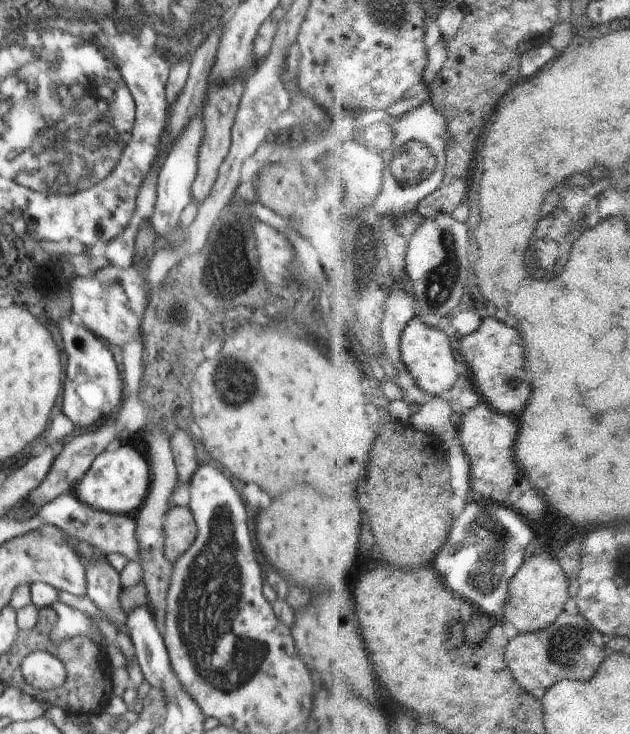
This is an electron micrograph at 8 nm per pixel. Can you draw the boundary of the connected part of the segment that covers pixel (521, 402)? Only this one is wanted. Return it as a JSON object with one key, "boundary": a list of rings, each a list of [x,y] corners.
{"boundary":[[[488,317],[483,320],[480,330],[467,336],[461,346],[466,357],[465,370],[474,381],[481,400],[488,401],[496,412],[522,415],[532,400],[534,390],[526,378],[526,346],[516,326],[500,322],[496,317]]]}

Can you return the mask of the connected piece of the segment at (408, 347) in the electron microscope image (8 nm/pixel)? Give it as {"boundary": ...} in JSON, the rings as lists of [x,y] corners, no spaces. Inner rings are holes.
{"boundary":[[[416,317],[405,330],[402,338],[402,358],[408,366],[408,370],[412,372],[416,384],[431,398],[447,396],[449,390],[452,390],[456,386],[456,382],[460,380],[460,375],[464,370],[454,356],[450,337],[451,335],[446,331],[434,328],[430,324],[426,324],[422,318]]]}

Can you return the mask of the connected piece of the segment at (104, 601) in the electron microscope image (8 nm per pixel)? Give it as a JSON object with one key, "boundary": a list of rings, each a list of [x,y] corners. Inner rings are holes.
{"boundary":[[[106,560],[98,562],[83,561],[86,578],[86,595],[94,605],[113,623],[124,625],[127,612],[121,608],[119,595],[122,590],[119,573],[106,564]]]}

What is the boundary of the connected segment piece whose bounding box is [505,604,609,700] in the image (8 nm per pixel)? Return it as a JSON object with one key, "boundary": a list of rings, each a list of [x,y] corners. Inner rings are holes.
{"boundary":[[[568,604],[568,612],[548,629],[518,635],[511,640],[505,660],[523,688],[540,700],[565,679],[592,680],[608,658],[606,636],[595,628],[579,606]]]}

